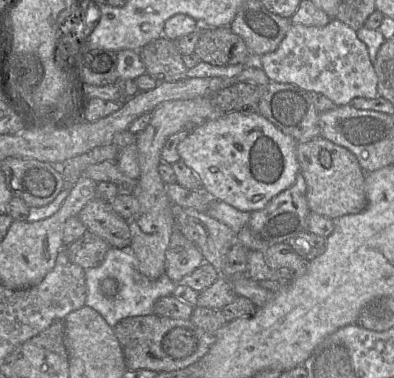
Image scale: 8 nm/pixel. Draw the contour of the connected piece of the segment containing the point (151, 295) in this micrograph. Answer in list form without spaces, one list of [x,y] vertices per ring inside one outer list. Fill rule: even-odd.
[[[110,247],[99,266],[84,270],[87,287],[85,306],[97,311],[113,328],[125,318],[153,314],[155,302],[161,297],[171,296],[177,286],[165,273],[155,280],[142,275],[138,270],[138,262],[129,249]],[[105,278],[113,278],[118,283],[118,291],[113,297],[106,297],[101,292],[101,282]]]

